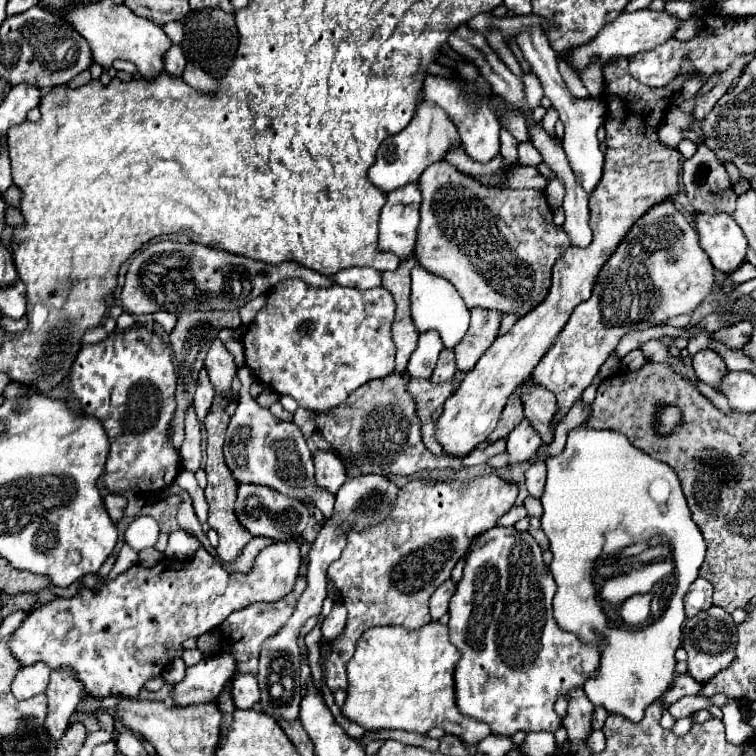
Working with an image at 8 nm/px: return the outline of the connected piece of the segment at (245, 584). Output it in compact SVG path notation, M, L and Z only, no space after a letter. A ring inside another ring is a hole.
M301 540L275 542L255 558L255 568L247 576L227 574L219 560L215 560L203 546L197 548L193 560L161 560L153 568L141 564L131 566L111 582L101 582L97 588L83 586L73 598L53 598L51 602L27 614L21 626L11 634L7 648L21 664L43 662L49 668L71 666L87 692L99 698L111 694L125 694L137 698L145 682L159 676L163 666L169 664L187 638L197 638L215 630L231 612L247 608L255 602L277 602L287 596L299 576L301 566Z

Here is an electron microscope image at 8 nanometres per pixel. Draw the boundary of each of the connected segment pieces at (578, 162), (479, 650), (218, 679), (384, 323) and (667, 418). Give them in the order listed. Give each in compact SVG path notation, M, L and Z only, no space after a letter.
M531 26L531 28L523 28L517 36L517 44L523 50L525 60L531 64L531 70L539 76L541 86L543 86L543 94L551 100L553 108L559 112L559 118L565 124L565 136L561 140L569 164L575 170L575 176L579 180L579 184L591 192L595 188L595 184L601 180L603 174L603 152L599 150L599 140L595 136L597 128L603 124L603 96L597 98L575 98L567 84L563 82L559 70L557 70L557 52L551 48L545 32L539 30L539 26Z
M495 526L479 536L449 604L449 634L451 642L461 650L461 660L455 666L457 706L461 714L489 724L493 734L513 736L517 730L555 732L561 726L561 716L553 710L557 698L583 686L583 680L595 674L599 652L593 646L581 644L575 634L559 628L551 608L553 594L553 576L541 560L541 548L527 532Z
M227 654L205 656L199 664L187 668L187 676L173 686L167 704L169 706L191 706L209 704L219 694L219 688L233 676L235 660Z
M289 278L289 280L281 280L279 284L275 284L267 296L267 304L257 312L255 320L249 324L247 332L243 334L241 342L245 346L245 366L251 368L253 376L263 382L265 386L269 386L273 392L277 392L279 396L291 396L297 400L297 404L301 408L313 410L313 412L327 412L339 404L343 404L347 400L347 396L357 390L359 386L363 386L365 382L373 380L373 378L383 378L387 374L393 372L395 366L395 346L391 342L391 320L395 314L395 302L393 296L385 290L385 288L369 288L369 290L357 290L357 288L343 288L343 286L329 286L329 288L315 288L305 284L299 278Z
M665 406L663 414L661 414L659 420L657 420L657 432L659 432L659 434L667 434L667 432L671 432L677 424L679 424L679 410L677 410L677 408L671 408L671 406Z

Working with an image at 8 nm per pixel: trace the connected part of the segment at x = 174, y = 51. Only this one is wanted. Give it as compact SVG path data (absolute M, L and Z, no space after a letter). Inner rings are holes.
M171 46L171 52L167 52L167 74L171 76L183 76L183 70L187 66L187 58L181 50L181 46Z

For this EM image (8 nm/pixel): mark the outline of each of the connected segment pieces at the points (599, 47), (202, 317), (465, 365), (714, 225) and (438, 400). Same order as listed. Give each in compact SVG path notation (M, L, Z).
M643 8L643 10L637 10L637 12L623 12L623 16L617 16L617 20L613 24L607 24L607 28L603 28L603 32L599 32L599 36L595 36L595 40L591 40L591 44L577 46L573 50L575 68L577 68L577 72L581 72L593 56L599 56L601 62L607 62L609 58L633 56L637 52L651 50L651 48L671 40L675 36L675 32L681 28L681 24L683 24L683 20L669 14L667 10Z
M195 310L195 312L183 312L177 318L177 324L173 332L169 334L171 350L173 350L173 360L175 360L175 370L177 370L177 412L173 420L173 444L179 448L183 442L183 418L189 402L193 400L193 388L199 370L203 368L203 360L211 348L211 344L219 338L219 332L223 328L239 328L243 326L239 318L239 310Z
M471 308L471 326L463 340L453 348L459 370L469 372L483 356L483 352L495 342L495 338L499 336L501 318L503 314L499 314L497 310Z
M695 214L695 228L701 248L719 272L731 272L745 260L747 240L739 224L729 214Z
M411 380L405 390L415 400L423 443L431 452L442 454L442 447L435 438L435 421L432 419L432 414L438 407L443 406L447 398L451 397L453 393L451 380L437 386L433 386L429 380Z

